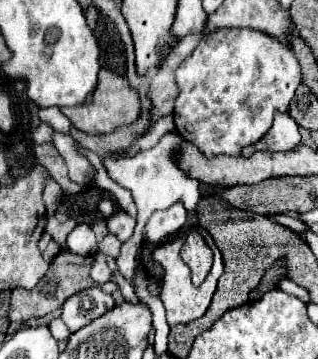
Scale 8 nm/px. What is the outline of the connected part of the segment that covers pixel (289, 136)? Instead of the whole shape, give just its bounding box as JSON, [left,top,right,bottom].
[241,111,301,157]

